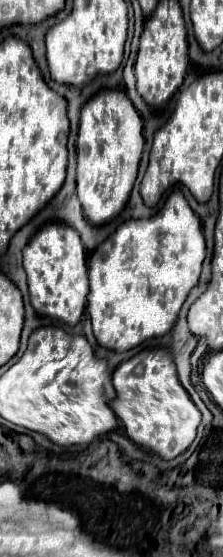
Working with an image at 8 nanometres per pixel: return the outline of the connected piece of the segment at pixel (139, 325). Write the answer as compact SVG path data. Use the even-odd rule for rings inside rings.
M180 190L168 196L164 208L158 214L146 220L124 222L106 242L102 242L94 250L88 262L90 294L86 310L90 314L92 330L98 344L114 352L126 352L150 338L160 338L166 332L170 332L188 292L198 284L204 258L206 242L202 234L202 224Z

